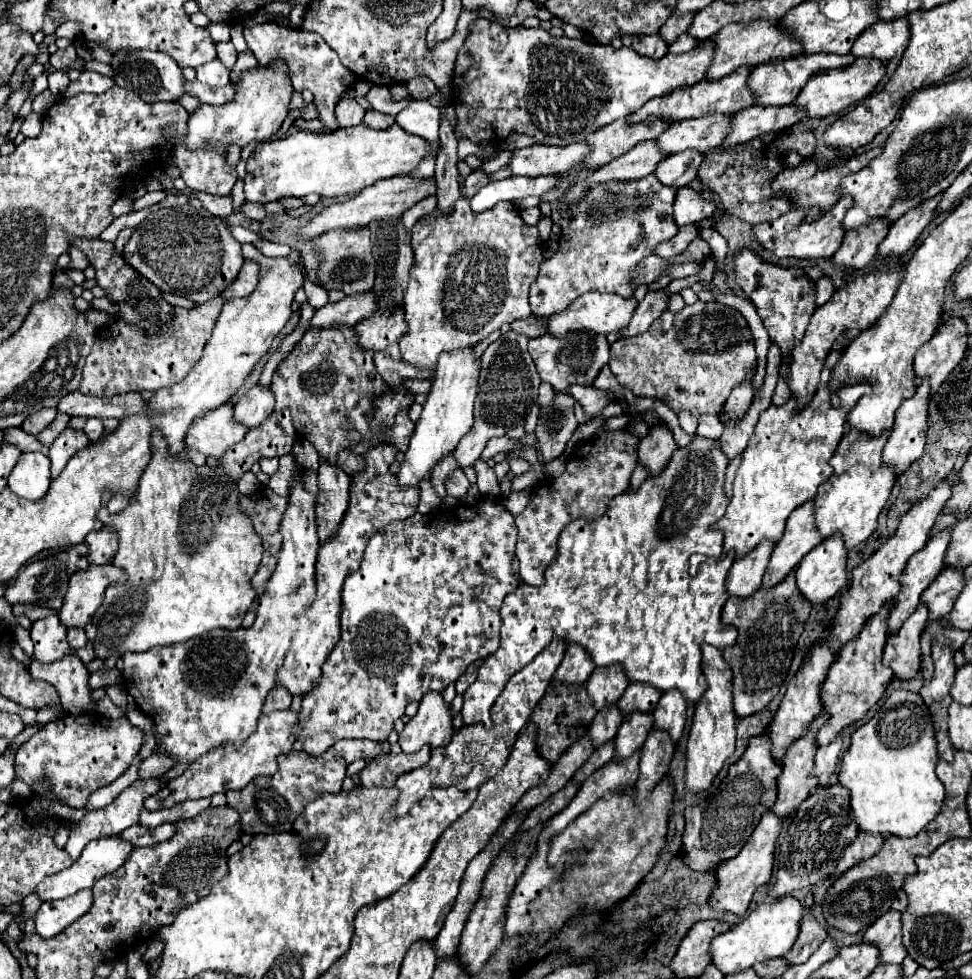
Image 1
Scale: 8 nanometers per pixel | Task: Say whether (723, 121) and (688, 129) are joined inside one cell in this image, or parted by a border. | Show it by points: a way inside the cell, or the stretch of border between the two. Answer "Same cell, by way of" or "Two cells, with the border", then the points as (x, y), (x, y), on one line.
Same cell, by way of (709, 121), (692, 135)

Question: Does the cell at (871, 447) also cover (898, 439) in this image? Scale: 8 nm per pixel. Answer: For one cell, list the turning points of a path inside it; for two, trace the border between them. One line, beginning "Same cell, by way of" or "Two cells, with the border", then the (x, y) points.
Two cells, with the border (888, 433), (887, 443), (885, 444), (885, 447), (882, 451), (882, 463), (885, 466), (892, 468), (897, 478)

